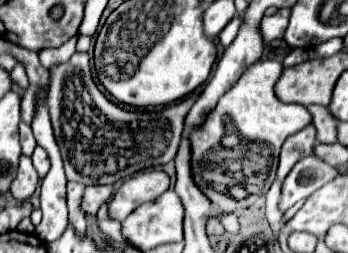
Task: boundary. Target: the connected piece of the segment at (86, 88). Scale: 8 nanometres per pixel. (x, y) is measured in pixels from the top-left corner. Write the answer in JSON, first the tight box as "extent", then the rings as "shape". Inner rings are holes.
{"extent":[47,52,199,184],"shape":[[[75,52],[69,62],[49,68],[49,96],[47,106],[55,140],[61,148],[67,180],[89,184],[115,184],[123,176],[139,170],[163,166],[177,156],[183,120],[199,94],[189,96],[177,104],[153,110],[127,110],[111,102],[97,86],[87,52]]]}

